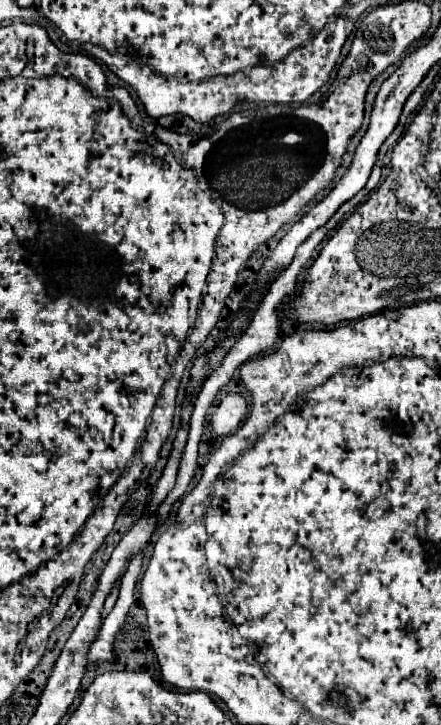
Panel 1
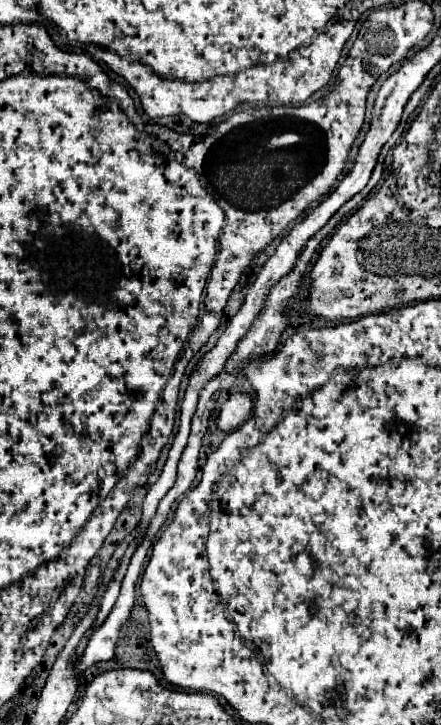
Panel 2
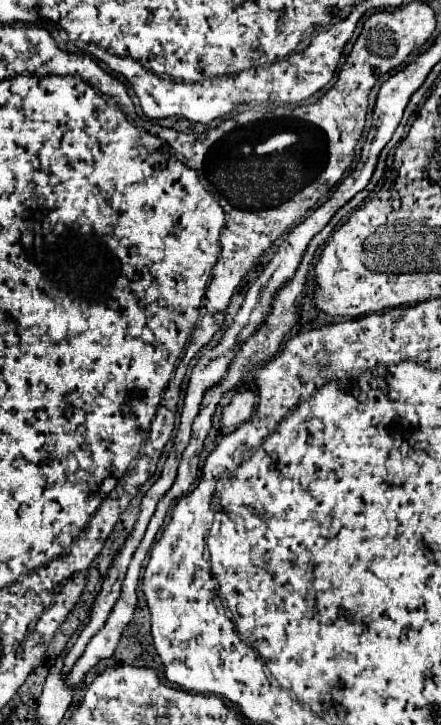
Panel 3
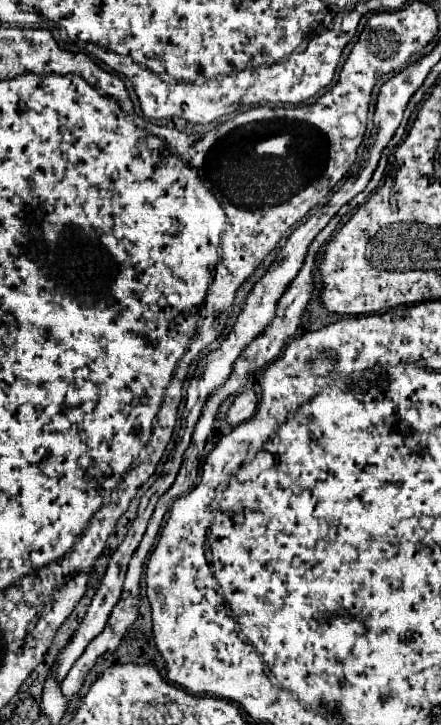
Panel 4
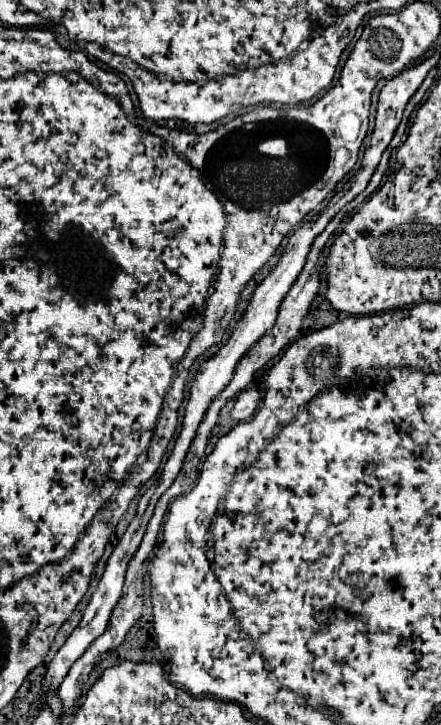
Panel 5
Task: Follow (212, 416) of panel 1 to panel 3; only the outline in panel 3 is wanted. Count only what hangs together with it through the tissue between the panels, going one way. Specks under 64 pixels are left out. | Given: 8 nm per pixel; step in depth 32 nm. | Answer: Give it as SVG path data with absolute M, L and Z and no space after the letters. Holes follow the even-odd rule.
M250 390L236 392L230 400L230 404L224 406L224 410L222 410L222 426L228 430L234 430L240 424L244 424L252 416L254 404L256 404L256 396Z

